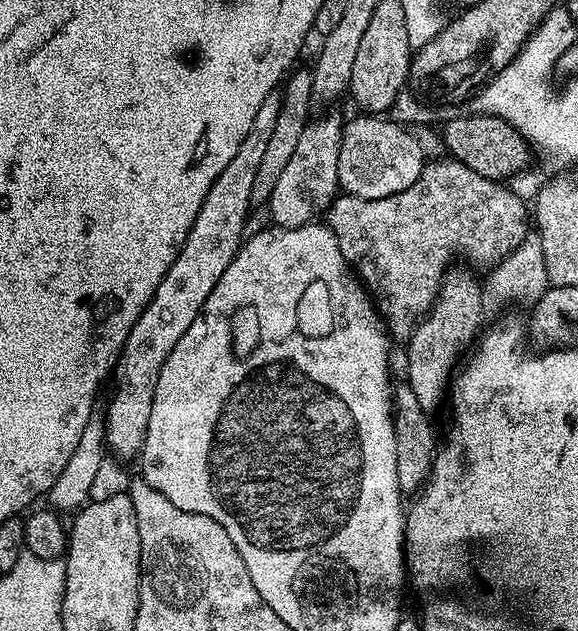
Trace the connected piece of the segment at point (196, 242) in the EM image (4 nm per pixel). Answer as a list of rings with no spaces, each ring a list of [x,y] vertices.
[[[279,91],[271,92],[266,94],[266,102],[258,106],[258,114],[254,114],[254,126],[250,126],[250,134],[246,134],[242,146],[238,146],[234,162],[230,162],[230,166],[218,174],[214,186],[210,186],[210,194],[206,194],[206,202],[202,202],[202,210],[198,210],[198,218],[194,218],[194,226],[190,226],[190,234],[186,234],[186,242],[178,258],[174,258],[162,282],[158,282],[158,290],[152,295],[152,301],[144,307],[138,322],[132,324],[114,372],[160,372],[166,358],[170,358],[170,350],[178,346],[178,338],[182,338],[182,334],[190,330],[190,322],[198,318],[218,278],[226,274],[226,266],[230,266],[246,239],[244,227],[248,224],[248,211],[254,208],[254,178],[258,175],[258,165],[262,163],[266,146],[270,143],[270,133],[278,118],[280,98]]]

